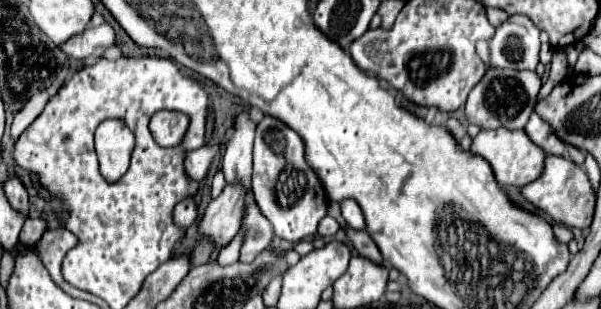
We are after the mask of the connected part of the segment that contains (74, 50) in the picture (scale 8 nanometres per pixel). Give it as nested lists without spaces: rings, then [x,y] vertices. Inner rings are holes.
[[[106,22],[98,28],[86,28],[82,34],[72,36],[68,42],[60,44],[60,48],[70,56],[70,58],[100,58],[104,56],[108,46],[116,44],[116,34],[114,28]]]

